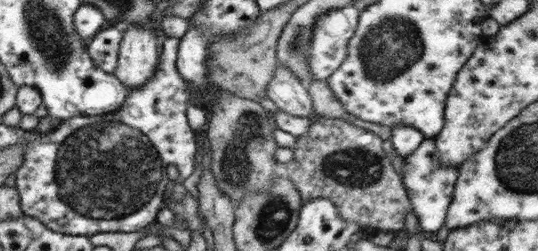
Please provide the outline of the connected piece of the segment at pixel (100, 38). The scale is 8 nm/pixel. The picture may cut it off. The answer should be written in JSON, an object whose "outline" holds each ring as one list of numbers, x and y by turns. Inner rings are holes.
{"outline":[[113,26,103,27,92,38,87,46,90,59,106,73,113,73,118,66,119,47,122,41,123,31]]}

